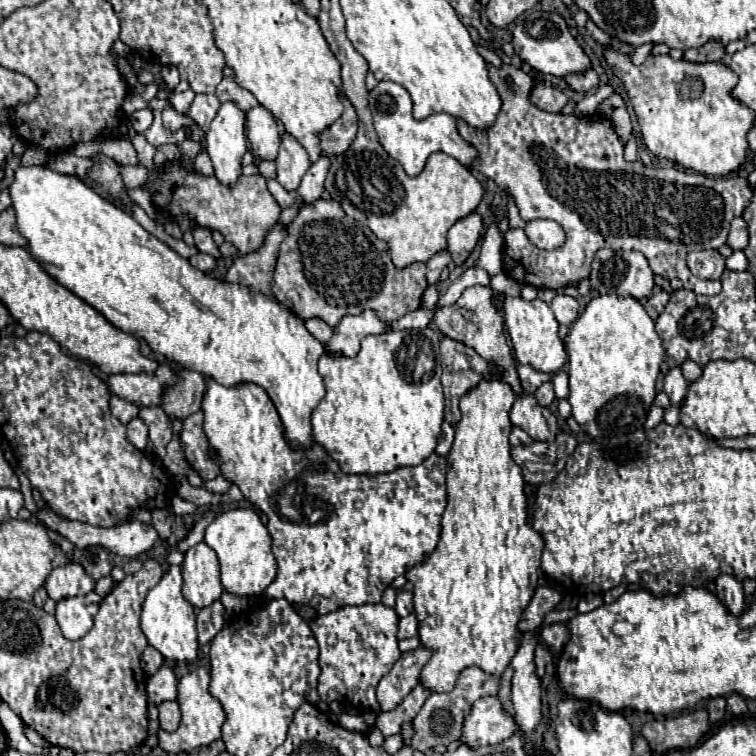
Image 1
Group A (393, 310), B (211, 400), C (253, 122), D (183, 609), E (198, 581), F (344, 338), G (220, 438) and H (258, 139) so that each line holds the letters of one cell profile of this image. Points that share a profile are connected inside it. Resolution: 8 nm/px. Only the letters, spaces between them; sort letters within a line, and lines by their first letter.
A
B G
C H
D
E
F

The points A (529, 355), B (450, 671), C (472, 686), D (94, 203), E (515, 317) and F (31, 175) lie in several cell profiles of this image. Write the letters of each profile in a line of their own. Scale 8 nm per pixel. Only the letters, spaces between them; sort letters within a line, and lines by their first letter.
A E
B
C
D F

